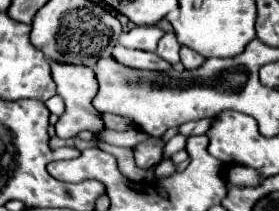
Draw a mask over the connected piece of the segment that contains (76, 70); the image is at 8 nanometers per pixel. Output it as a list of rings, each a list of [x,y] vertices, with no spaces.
[[[50,62],[50,72],[52,80],[56,82],[56,92],[64,98],[66,102],[66,112],[58,118],[56,122],[56,136],[58,138],[74,138],[82,130],[102,130],[102,116],[92,108],[92,96],[96,96],[96,76],[90,66],[84,64],[64,64],[64,62]]]

